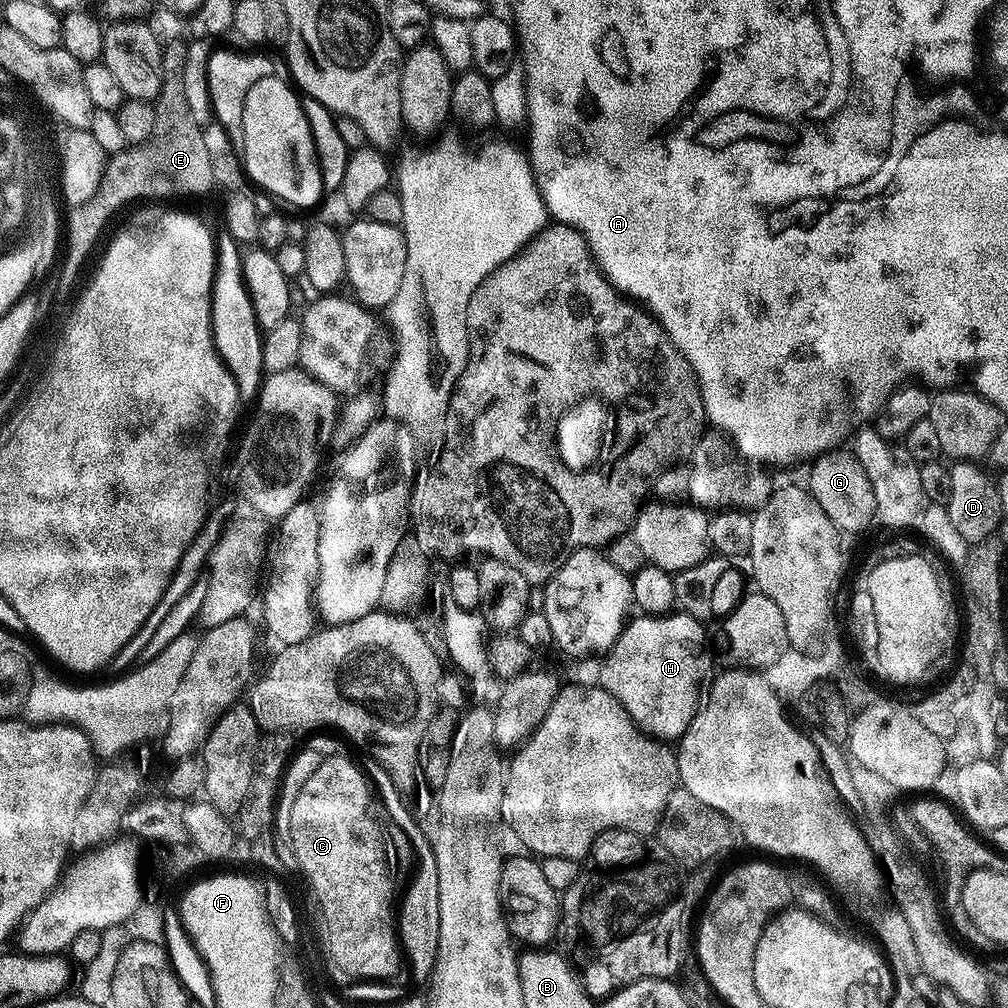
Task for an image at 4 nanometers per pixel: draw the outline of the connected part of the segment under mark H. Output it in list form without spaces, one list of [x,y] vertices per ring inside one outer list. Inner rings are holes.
[[[682,611],[663,616],[640,614],[637,617],[637,620],[636,617],[629,619],[614,646],[608,649],[603,657],[605,660],[600,668],[598,684],[618,698],[626,714],[641,732],[646,732],[661,742],[676,742],[696,717],[702,703],[700,683],[709,679],[708,671],[712,668],[712,656],[708,653],[708,636],[704,633],[705,625]]]

